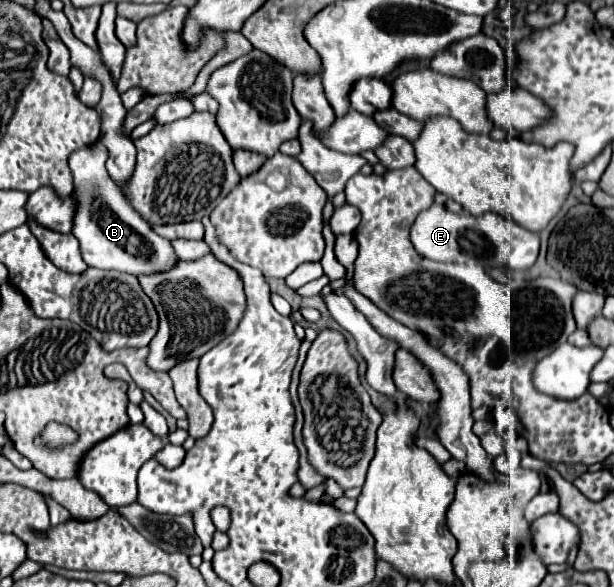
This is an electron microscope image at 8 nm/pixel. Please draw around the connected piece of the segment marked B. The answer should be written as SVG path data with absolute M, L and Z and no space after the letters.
M95 142L71 154L69 166L75 180L75 194L81 198L81 212L73 222L73 234L81 244L81 254L89 266L119 270L127 274L159 274L177 266L179 256L173 244L151 230L151 226L121 198L115 182L105 170L105 146Z

